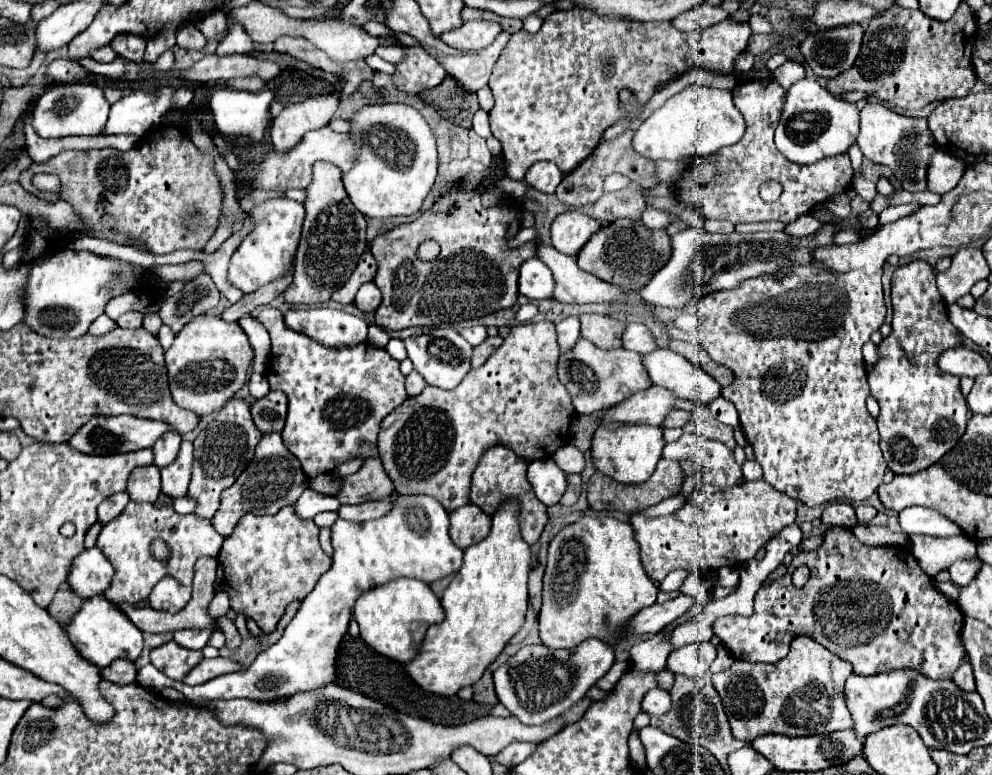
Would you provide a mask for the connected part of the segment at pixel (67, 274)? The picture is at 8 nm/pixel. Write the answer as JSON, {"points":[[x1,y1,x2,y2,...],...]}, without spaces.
{"points":[[62,250,56,252,40,262,36,262,28,274,26,292,24,292,24,324,34,328,34,332,40,332,42,336,52,338,80,338,88,332,88,326,104,312,106,302,110,300,108,288,110,288,110,276,116,276,118,272,124,272,124,280,130,280,134,274,132,268,122,268,118,260,110,260,108,256,94,256,92,252,76,252,76,250]]}

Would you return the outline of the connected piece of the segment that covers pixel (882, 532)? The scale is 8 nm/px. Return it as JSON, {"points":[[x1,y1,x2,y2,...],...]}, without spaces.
{"points":[[856,524,852,532,866,546,906,546,910,544,910,538,906,534,896,534,884,526]]}

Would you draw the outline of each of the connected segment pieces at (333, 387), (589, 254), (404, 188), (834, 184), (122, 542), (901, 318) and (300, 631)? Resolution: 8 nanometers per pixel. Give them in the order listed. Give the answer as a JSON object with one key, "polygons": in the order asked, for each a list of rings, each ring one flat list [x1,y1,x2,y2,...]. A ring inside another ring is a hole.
{"polygons":[[[262,308,256,314,256,320,268,330,272,340,272,354,266,366,270,390,280,390,288,396,288,418,282,432,282,440,284,446,300,460,304,474,308,478,314,478,318,474,330,472,338,462,378,456,376,438,382,418,388,416,408,398,400,364,386,350,376,348,372,344,358,344,350,348,320,346,312,338,290,330,284,322,284,314,278,308]],[[620,218,610,226,602,228,582,252,578,252,578,266,600,280,610,284,622,284,622,288,642,288,662,264,670,258,670,236,666,230,650,232,638,220]],[[382,104,382,106,362,106,350,116,348,122,350,122,348,136,356,146,356,162,348,172,344,172,342,182,350,200,364,216,372,218,416,214,436,180,436,168,438,168,436,138,424,116,408,104]],[[754,80,754,82,746,82,738,88,732,90,734,94,734,104,736,108,742,112,744,120,746,120,746,132,742,136,742,140,734,146,728,148,720,148,716,154,716,160,708,160,708,158,684,158,680,160,682,168,678,170,678,180,674,184,674,192,680,196,680,200,690,206,692,210,700,212,700,216,704,220,730,220,732,224,748,224,748,222,774,222,780,220,784,224,792,224,798,216,808,214,810,208,814,208,816,204,826,202,830,196,842,194,848,190,850,182,852,182,852,164,850,164,850,156,842,154,842,156,834,156,834,158,822,158,814,164,796,164,790,162,784,154,780,154,780,150,774,144,774,130,776,130,776,120,782,114,782,96,784,96,784,88,774,80],[764,180,778,180,782,184,782,194,776,202,764,202,758,194,758,188]],[[130,500,128,506,120,516,116,516,112,522,108,522,100,536,96,546,106,554,106,558,114,564,116,576,106,590,106,596,118,604,140,604,146,602,152,588,164,578,174,576,180,584,192,586,194,576,194,564,198,558,212,556,216,558,222,548,224,536,220,536,210,520,194,516,194,514,176,514,172,506,156,506,152,502,134,502],[154,538,162,538,170,548,170,560,166,564,160,564,150,554,150,542]],[[912,260,896,268,892,276,892,308,892,334,880,342,880,358,876,366,868,372,868,382,872,396,876,396,876,400,880,402,878,430,884,460,894,474,914,474,938,462,966,432,970,408,966,404,966,398,962,396,960,378,938,368,940,354,950,348,962,346,962,338,958,328,948,320,946,304,936,288,936,270,924,260]],[[400,496,394,502,392,512,374,522,354,524,348,520,336,520,332,526,332,546,332,568,322,574,314,590,302,600,298,614,286,626,282,638,258,654,250,668,222,674,200,686,188,686,184,682,170,680,164,672,146,664,138,672,136,682,150,690,176,688,194,702,234,698,274,700,290,696,298,690,314,690,336,680,336,650,348,630,352,606,360,594,404,576,432,584,458,572,464,556,464,552,448,536,448,512,432,496]]]}

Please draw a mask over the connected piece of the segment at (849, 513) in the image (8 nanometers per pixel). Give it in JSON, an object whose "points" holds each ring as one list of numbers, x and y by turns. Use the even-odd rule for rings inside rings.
{"points":[[834,502,825,507,821,520,824,524,852,528,856,524,856,512,848,502]]}

